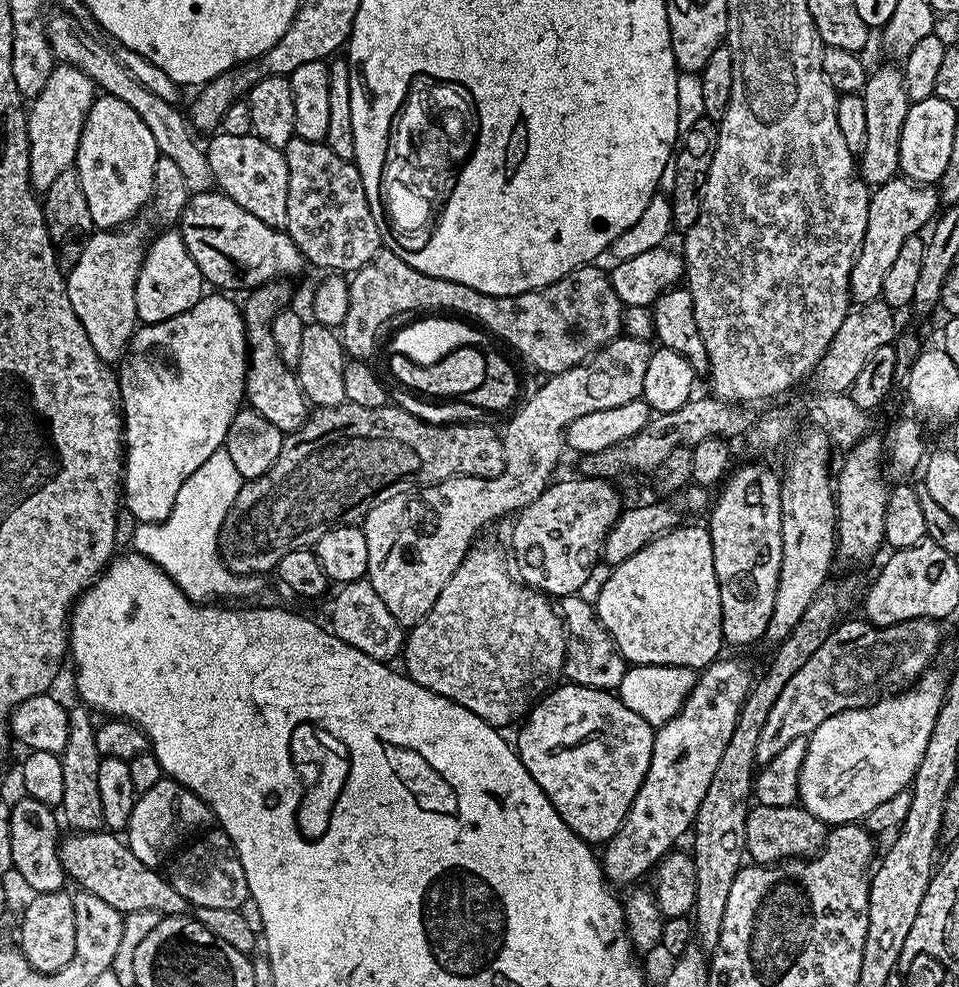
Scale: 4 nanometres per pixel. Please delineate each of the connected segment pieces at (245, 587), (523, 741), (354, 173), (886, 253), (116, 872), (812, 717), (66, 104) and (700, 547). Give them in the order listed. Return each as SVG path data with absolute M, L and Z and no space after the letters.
M223 450L210 454L186 482L182 482L182 490L178 490L178 498L174 510L160 524L137 523L132 532L131 551L153 560L157 566L187 594L189 600L197 602L208 602L211 596L256 596L264 588L265 577L257 574L255 576L243 576L237 572L231 572L220 558L218 541L220 531L226 522L226 514L230 514L230 506L234 506L234 498L238 498L242 481L238 469L234 467L234 461L230 454Z
M571 682L561 683L541 696L519 728L520 737L514 740L516 755L550 798L562 822L593 846L611 840L650 766L654 728L611 691Z
M295 135L282 151L288 167L288 236L298 246L309 265L317 264L320 268L328 268L324 270L332 274L354 274L382 251L382 224L366 198L360 171L353 161L338 158L338 154L334 154L327 143L318 140L303 140L301 136Z
M907 178L888 180L871 193L866 234L862 238L860 251L856 253L856 261L850 274L850 296L857 305L881 299L882 282L886 282L886 273L902 251L902 242L906 242L908 236L917 235L924 230L920 228L927 229L930 221L937 215L936 208L940 207L940 198L935 187L918 184Z
M76 830L68 835L65 835L58 844L61 864L67 875L81 884L79 887L83 891L97 895L103 902L123 914L150 910L158 911L161 917L166 917L182 916L189 911L188 901L174 890L170 880L161 875L157 869L146 866L138 858L134 858L127 843L115 831Z
M845 619L806 658L802 670L782 686L778 702L770 709L770 718L762 726L756 759L773 760L790 742L804 740L826 718L855 708L869 708L889 694L913 685L933 667L932 659L940 652L940 624L935 620L907 620L901 624L877 627L867 619Z
M57 63L46 81L46 86L31 99L28 108L30 178L37 193L47 192L50 186L54 186L62 170L75 165L84 123L97 95L96 85L82 70L78 70L72 64Z
M707 527L675 528L642 546L638 554L630 554L626 562L616 564L613 569L600 593L594 596L594 607L601 626L612 635L617 650L629 665L657 664L703 670L718 659L720 648L725 647L722 598L714 574L712 534Z

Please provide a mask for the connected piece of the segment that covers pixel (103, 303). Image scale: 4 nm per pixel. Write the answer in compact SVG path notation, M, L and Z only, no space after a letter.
M161 156L154 166L152 199L140 209L135 218L129 219L123 226L113 227L116 228L113 232L93 231L76 265L67 269L70 306L74 306L74 314L78 314L90 338L90 346L94 346L103 360L116 362L123 357L128 341L138 327L136 283L142 274L150 241L157 230L167 229L179 221L184 207L188 205L189 195L186 178L182 178L182 170L178 170L177 163Z

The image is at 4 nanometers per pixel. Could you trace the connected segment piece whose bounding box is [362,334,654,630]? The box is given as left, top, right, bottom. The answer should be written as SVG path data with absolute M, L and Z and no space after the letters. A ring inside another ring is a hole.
M621 335L583 364L549 375L545 379L548 381L507 417L508 425L502 428L505 463L500 475L488 479L478 476L448 477L437 484L417 486L407 492L394 494L386 498L386 502L378 502L365 514L362 527L366 534L366 550L370 554L366 579L374 586L374 590L378 590L378 598L386 602L390 614L394 614L401 628L410 630L422 622L426 614L430 614L434 602L438 602L438 594L442 594L446 582L450 582L454 570L458 570L464 561L464 555L473 547L475 540L472 539L476 532L483 530L484 524L499 516L511 517L519 513L520 509L537 500L548 489L553 479L552 471L555 470L560 455L566 452L568 427L574 418L582 418L582 414L590 414L594 410L610 410L610 406L626 406L626 402L634 402L643 397L646 366L654 351L653 345L650 346L647 342L644 338Z

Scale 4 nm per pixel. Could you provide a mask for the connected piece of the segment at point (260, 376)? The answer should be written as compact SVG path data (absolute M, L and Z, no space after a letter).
M249 319L246 324L248 333L248 373L244 383L247 407L253 408L262 418L274 422L282 433L298 431L309 418L310 405L304 391L300 389L300 379L286 361L280 357L280 348L272 337L269 325L263 320Z

